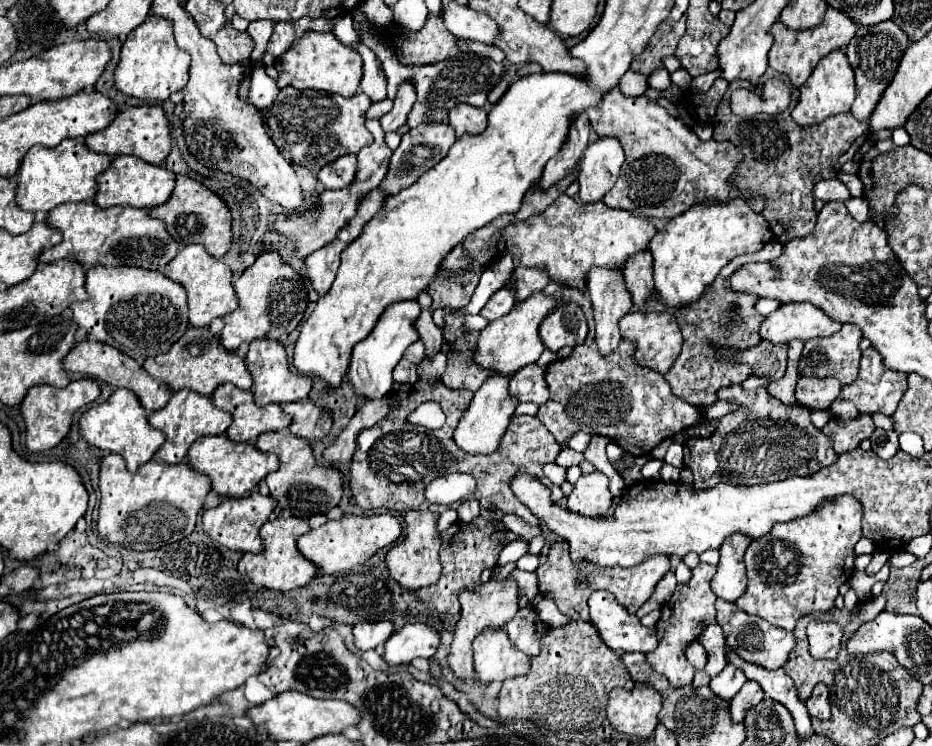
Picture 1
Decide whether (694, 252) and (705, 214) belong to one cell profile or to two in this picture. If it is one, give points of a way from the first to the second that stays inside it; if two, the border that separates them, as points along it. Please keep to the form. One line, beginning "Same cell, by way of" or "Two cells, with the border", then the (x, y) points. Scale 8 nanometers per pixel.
Same cell, by way of (703, 249), (715, 232)

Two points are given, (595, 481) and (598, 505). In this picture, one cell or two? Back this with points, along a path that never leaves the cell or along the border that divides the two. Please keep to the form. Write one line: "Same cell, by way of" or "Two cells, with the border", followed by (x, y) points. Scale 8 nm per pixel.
Same cell, by way of (592, 494)

